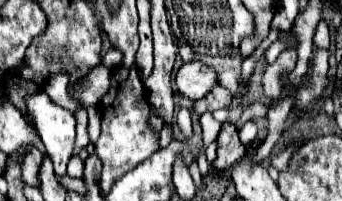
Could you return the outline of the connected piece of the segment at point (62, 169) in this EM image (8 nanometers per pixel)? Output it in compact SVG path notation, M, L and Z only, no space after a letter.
M44 90L24 96L28 114L54 162L56 174L66 174L66 164L72 158L76 142L76 122L74 114L54 104Z

